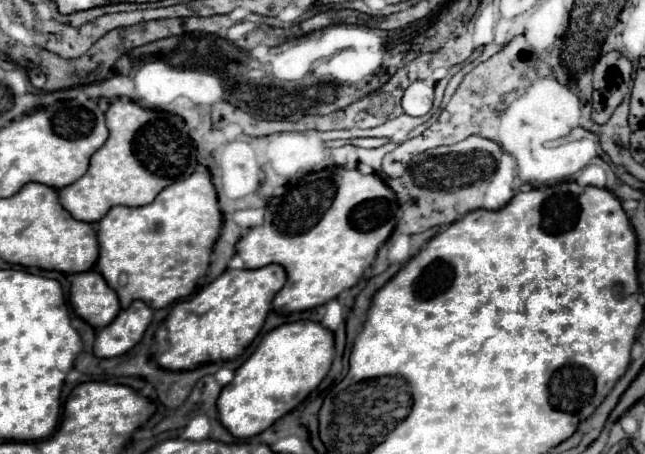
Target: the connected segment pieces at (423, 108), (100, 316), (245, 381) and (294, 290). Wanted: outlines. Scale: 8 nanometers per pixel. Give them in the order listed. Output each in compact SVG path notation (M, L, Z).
M413 82L401 98L403 112L409 116L425 116L431 110L431 104L433 104L433 88L427 86L425 82Z
M95 270L73 274L69 302L77 316L93 328L103 328L115 320L121 306L115 290L107 286L103 276Z
M301 320L267 332L253 354L235 370L233 380L223 386L217 398L221 424L235 438L251 438L267 430L275 420L301 404L331 368L335 354L333 332L317 322Z
M327 168L303 176L297 184L289 186L281 198L275 198L265 208L265 218L261 226L249 228L247 234L237 242L237 256L245 262L245 268L263 268L269 264L279 264L287 272L287 282L273 300L273 310L277 314L303 312L309 308L323 306L333 300L339 292L353 288L377 256L377 250L385 244L395 228L397 200L389 186L375 174L361 174L359 170Z

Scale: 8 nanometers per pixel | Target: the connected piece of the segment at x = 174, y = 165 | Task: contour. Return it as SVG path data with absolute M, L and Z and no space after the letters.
M117 98L105 112L105 122L107 122L107 130L109 130L109 138L107 142L91 156L87 174L83 174L83 178L79 178L77 182L73 182L71 186L65 186L63 190L57 190L59 194L59 202L61 206L75 218L81 222L97 222L101 220L109 208L121 204L121 206L145 206L151 204L155 200L155 196L169 184L183 180L187 176L191 176L197 168L197 152L195 152L195 144L189 138L189 134L185 132L183 126L183 118L167 114L167 112L159 112L159 110L145 110L139 104L135 104L129 98Z

